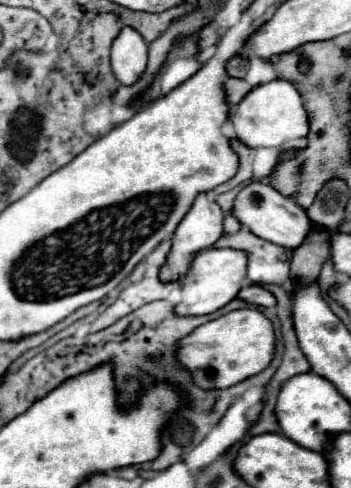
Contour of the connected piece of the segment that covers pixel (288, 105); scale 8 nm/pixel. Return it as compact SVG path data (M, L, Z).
M275 79L249 91L241 99L241 103L235 105L231 121L237 131L237 139L241 139L249 147L279 147L289 139L301 139L307 135L303 99L299 91L293 89L293 85L285 79Z

